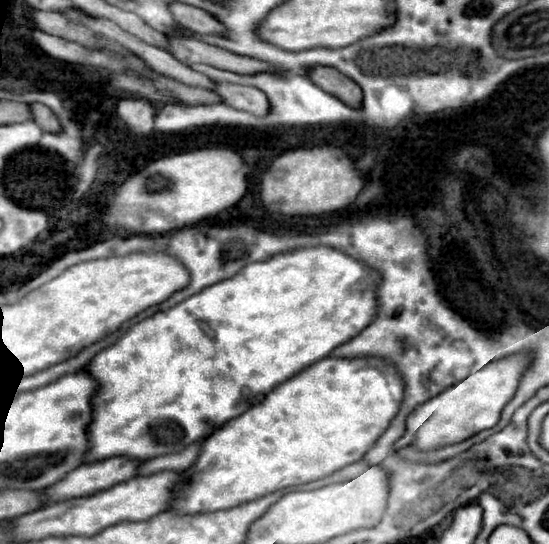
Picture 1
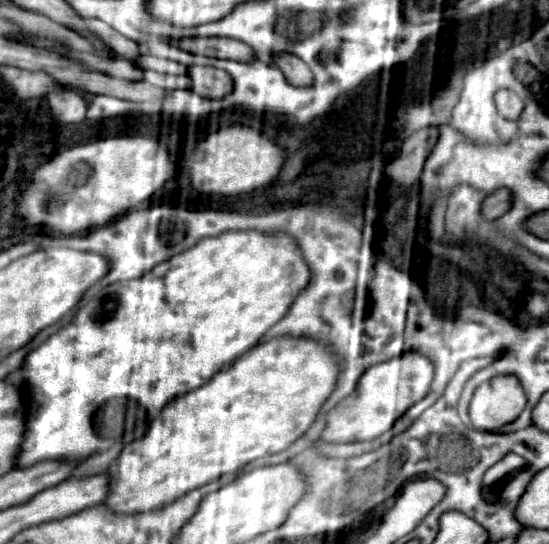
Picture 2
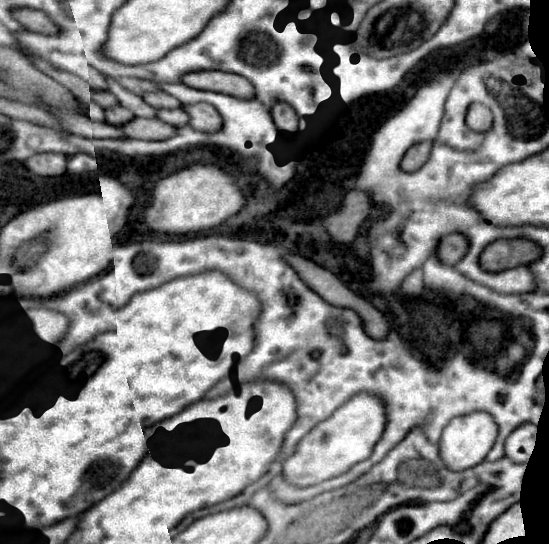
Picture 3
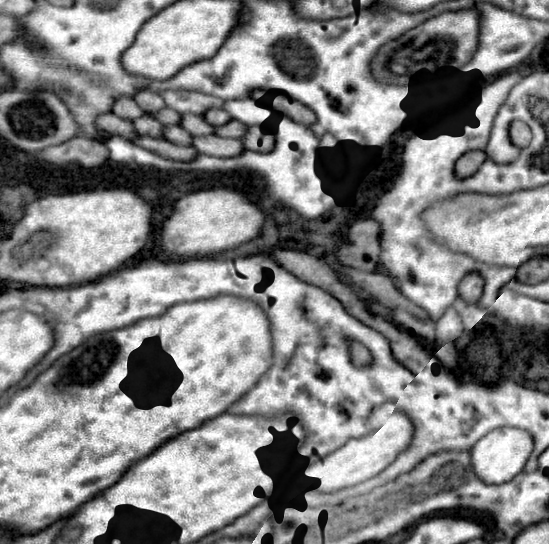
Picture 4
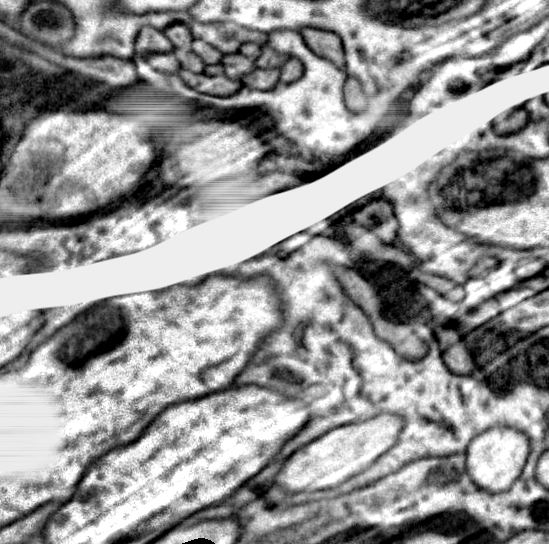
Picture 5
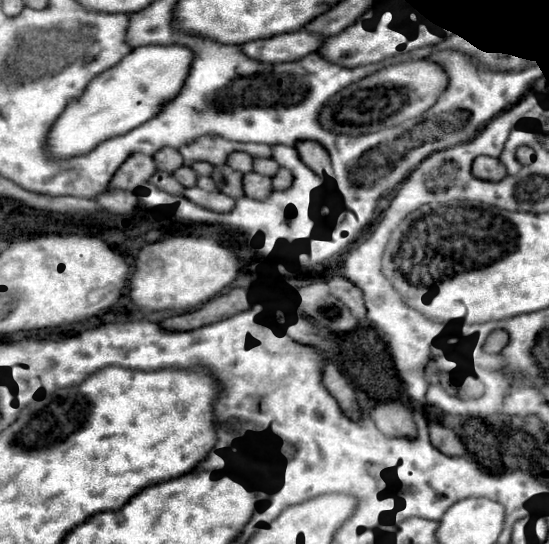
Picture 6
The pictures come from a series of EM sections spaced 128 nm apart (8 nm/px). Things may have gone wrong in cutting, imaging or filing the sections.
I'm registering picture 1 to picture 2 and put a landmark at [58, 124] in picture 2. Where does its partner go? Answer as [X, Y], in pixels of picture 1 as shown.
[118, 138]

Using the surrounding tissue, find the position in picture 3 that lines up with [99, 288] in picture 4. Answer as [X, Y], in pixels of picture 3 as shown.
[67, 303]

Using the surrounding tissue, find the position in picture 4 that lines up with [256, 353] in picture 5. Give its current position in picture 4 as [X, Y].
[228, 390]

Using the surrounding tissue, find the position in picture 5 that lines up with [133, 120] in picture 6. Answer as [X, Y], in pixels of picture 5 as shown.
[149, 5]

